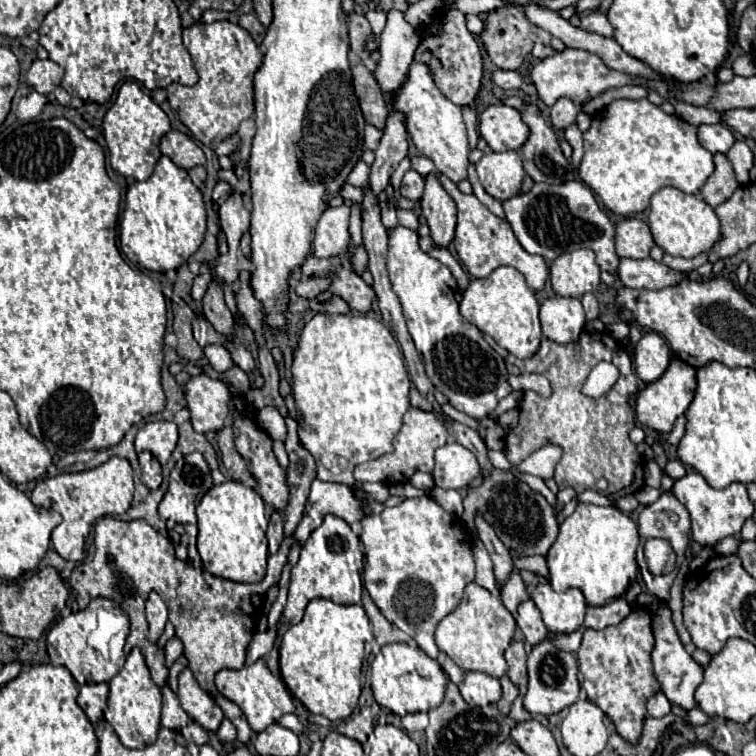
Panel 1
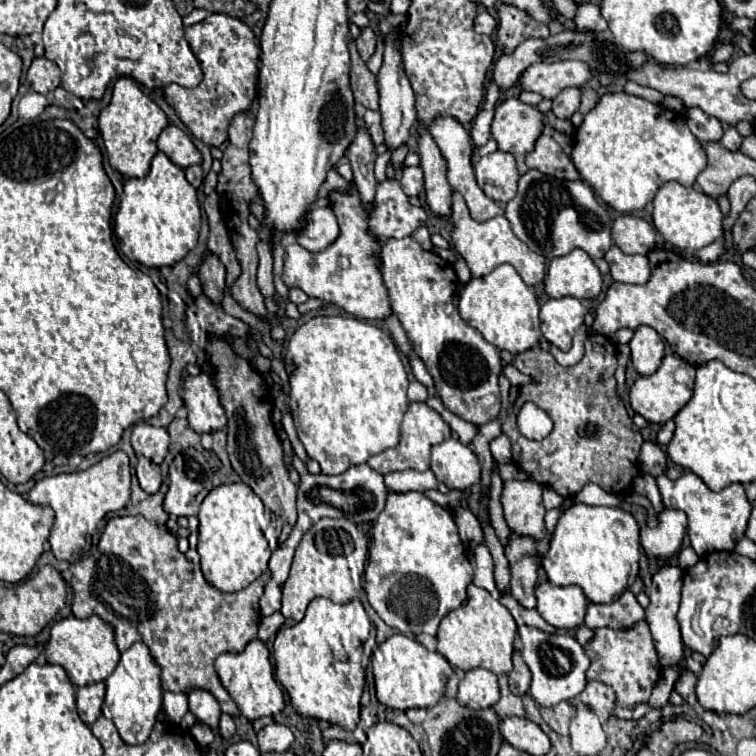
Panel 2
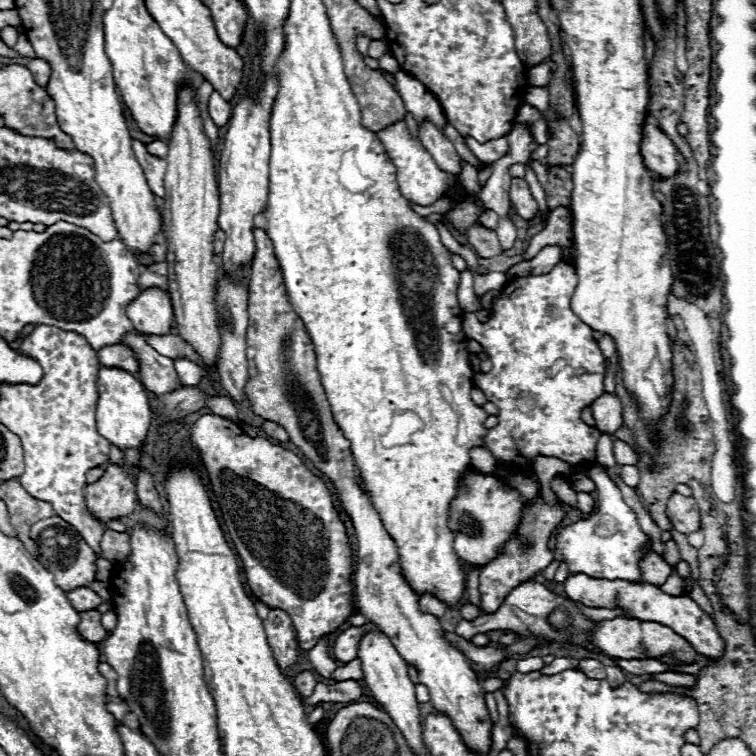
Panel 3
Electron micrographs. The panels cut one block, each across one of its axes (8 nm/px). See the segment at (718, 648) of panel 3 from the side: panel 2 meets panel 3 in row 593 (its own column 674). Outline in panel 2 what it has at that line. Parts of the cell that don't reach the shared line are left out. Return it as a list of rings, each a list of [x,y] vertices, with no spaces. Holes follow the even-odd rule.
[[[664,564],[664,568],[658,568],[658,572],[652,576],[652,586],[648,590],[650,604],[646,608],[646,622],[650,626],[654,646],[658,650],[658,658],[662,666],[680,664],[684,658],[684,644],[680,640],[680,626],[676,620],[678,606],[680,606],[680,592],[682,592],[682,570],[672,564]]]

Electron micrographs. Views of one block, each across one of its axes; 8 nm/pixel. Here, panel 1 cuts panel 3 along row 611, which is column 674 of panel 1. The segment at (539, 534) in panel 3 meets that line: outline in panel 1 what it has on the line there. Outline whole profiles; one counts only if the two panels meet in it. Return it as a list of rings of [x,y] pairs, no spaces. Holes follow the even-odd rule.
[[[688,472],[684,478],[674,482],[670,492],[688,508],[692,518],[692,538],[706,548],[714,548],[726,536],[740,534],[744,522],[754,512],[754,504],[750,502],[746,486],[742,482],[732,482],[722,490],[714,490],[698,472]]]

